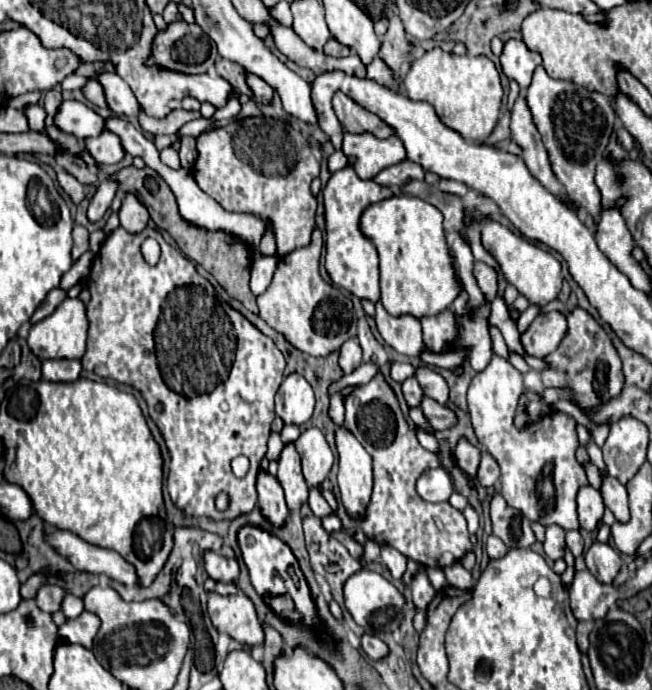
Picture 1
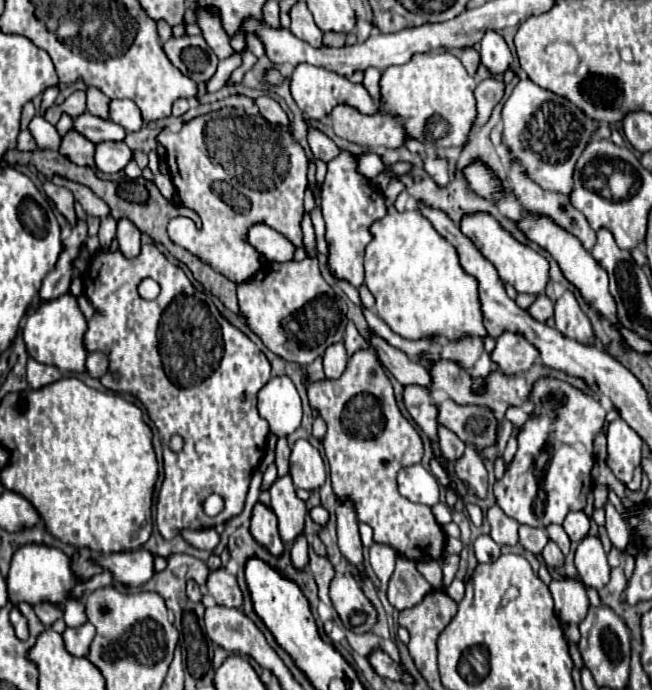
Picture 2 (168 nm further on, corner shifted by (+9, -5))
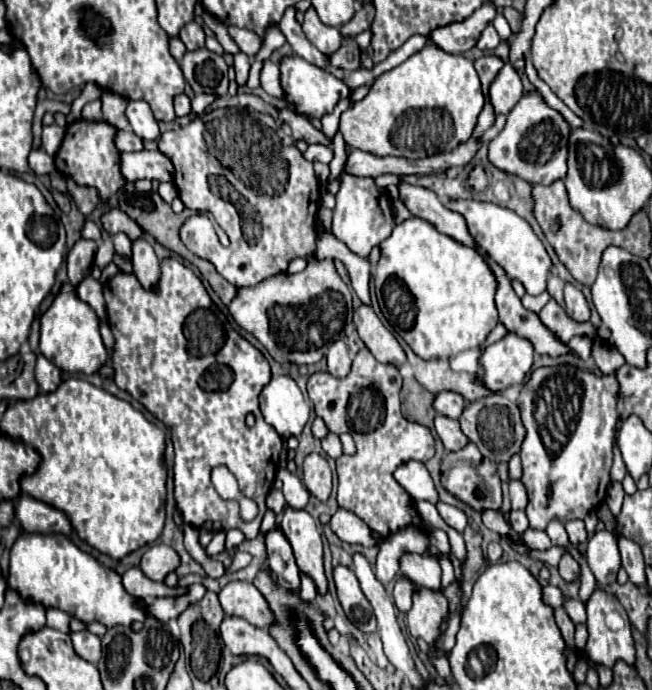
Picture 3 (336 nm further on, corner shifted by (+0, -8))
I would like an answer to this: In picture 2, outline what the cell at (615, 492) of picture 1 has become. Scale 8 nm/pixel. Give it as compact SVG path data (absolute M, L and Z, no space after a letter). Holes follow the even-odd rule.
M610 502L606 504L606 530L608 530L608 538L612 546L620 554L624 554L626 546L630 544L630 530L626 528L626 522L622 520L622 516L616 512L616 508Z

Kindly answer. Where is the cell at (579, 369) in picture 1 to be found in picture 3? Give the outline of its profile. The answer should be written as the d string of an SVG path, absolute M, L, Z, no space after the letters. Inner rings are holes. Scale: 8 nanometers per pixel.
M569 283L565 285L565 311L571 319L575 319L579 323L589 321L589 317L591 317L591 311L589 311L589 305L587 305L583 293Z

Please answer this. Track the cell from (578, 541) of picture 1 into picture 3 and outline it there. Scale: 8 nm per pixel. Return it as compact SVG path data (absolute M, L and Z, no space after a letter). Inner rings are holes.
M551 521L549 527L547 527L547 535L551 537L553 545L557 545L557 547L569 547L571 545L569 537L567 537L567 531L565 531L561 521Z

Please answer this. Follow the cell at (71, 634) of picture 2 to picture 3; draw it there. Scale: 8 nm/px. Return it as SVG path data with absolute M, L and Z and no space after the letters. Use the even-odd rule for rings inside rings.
M79 631L71 633L73 649L79 657L83 657L89 663L97 663L101 657L101 639L89 631Z

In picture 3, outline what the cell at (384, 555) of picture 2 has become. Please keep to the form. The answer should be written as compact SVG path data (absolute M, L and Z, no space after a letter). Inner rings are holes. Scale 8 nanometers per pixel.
M404 527L389 536L379 546L375 562L375 575L385 585L397 577L401 567L401 557L407 553L423 555L429 547L429 537L425 531L414 527Z

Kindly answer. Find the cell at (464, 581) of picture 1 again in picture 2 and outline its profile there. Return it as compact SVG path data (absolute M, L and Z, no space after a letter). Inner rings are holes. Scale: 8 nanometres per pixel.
M434 560L434 562L416 562L418 566L418 572L430 582L432 588L440 588L442 584L442 570L440 570L440 564Z

